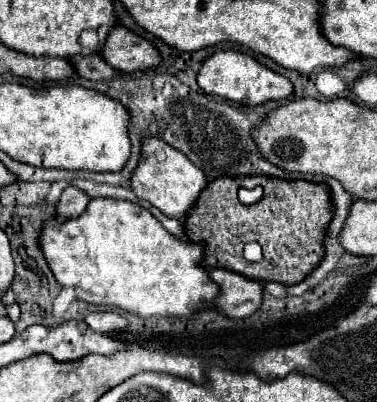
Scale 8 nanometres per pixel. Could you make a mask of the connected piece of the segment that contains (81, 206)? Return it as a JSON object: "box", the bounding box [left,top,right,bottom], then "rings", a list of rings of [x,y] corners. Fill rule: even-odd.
{"box":[57,187,89,221],"rings":[[[67,187],[57,203],[57,219],[67,221],[67,219],[81,215],[81,211],[85,211],[87,203],[89,203],[89,197],[83,191],[79,191],[77,187]]]}

